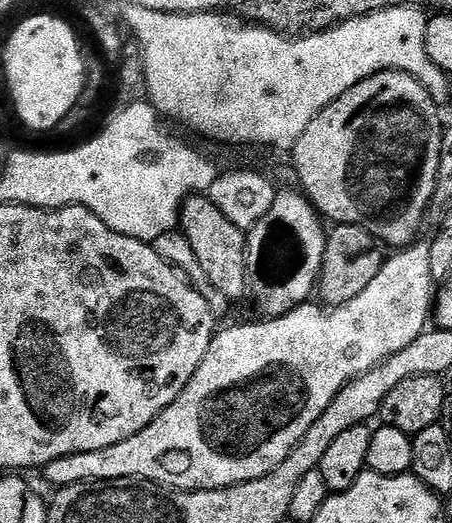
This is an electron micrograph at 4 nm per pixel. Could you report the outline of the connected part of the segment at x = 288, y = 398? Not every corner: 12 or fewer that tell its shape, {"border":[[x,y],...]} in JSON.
{"border":[[427,251],[359,297],[218,330],[151,425],[53,489],[271,473],[430,326]]}

